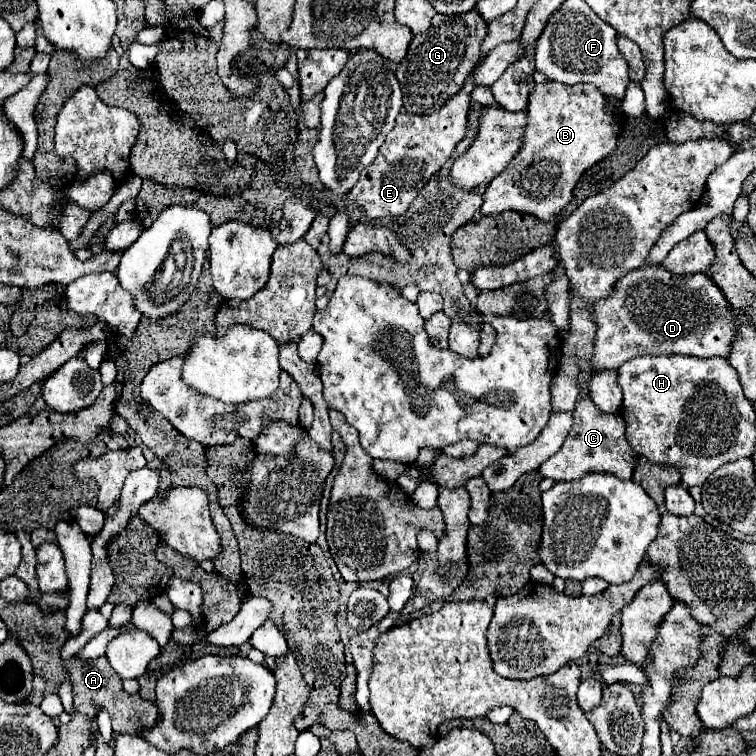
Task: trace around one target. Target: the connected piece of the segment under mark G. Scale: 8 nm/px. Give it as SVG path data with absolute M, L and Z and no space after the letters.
M471 10L463 16L435 14L427 32L417 34L395 76L403 90L403 108L411 114L431 114L439 110L453 94L457 94L471 70L481 60L481 44L487 34L487 22L479 12Z

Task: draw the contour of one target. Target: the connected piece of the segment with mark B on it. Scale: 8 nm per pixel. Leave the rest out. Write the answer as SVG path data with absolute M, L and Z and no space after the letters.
M537 84L529 100L525 144L507 170L487 186L481 214L495 216L505 210L517 210L541 222L557 222L557 216L561 216L571 202L573 188L583 172L615 150L617 134L619 126L615 118L605 112L605 96L593 84Z

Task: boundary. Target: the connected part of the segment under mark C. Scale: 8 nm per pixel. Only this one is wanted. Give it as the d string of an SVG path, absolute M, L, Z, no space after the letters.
M585 394L577 408L573 410L573 428L563 442L561 450L545 460L537 472L541 478L551 478L555 482L571 482L587 472L609 472L621 480L629 480L633 476L633 468L637 464L637 454L629 448L625 438L625 422L617 414L601 412L591 398Z

